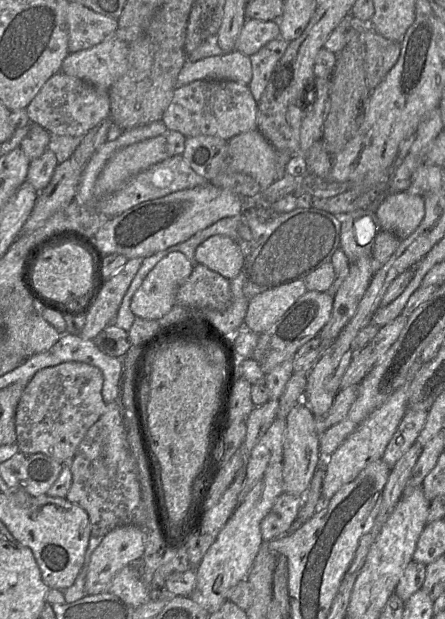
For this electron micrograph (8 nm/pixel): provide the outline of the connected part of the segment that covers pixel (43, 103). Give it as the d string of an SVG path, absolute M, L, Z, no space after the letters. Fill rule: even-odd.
M61 71L52 75L42 86L33 100L25 108L30 123L37 123L49 133L57 135L83 137L93 127L110 117L109 91L100 90L93 85L76 77L69 76Z

